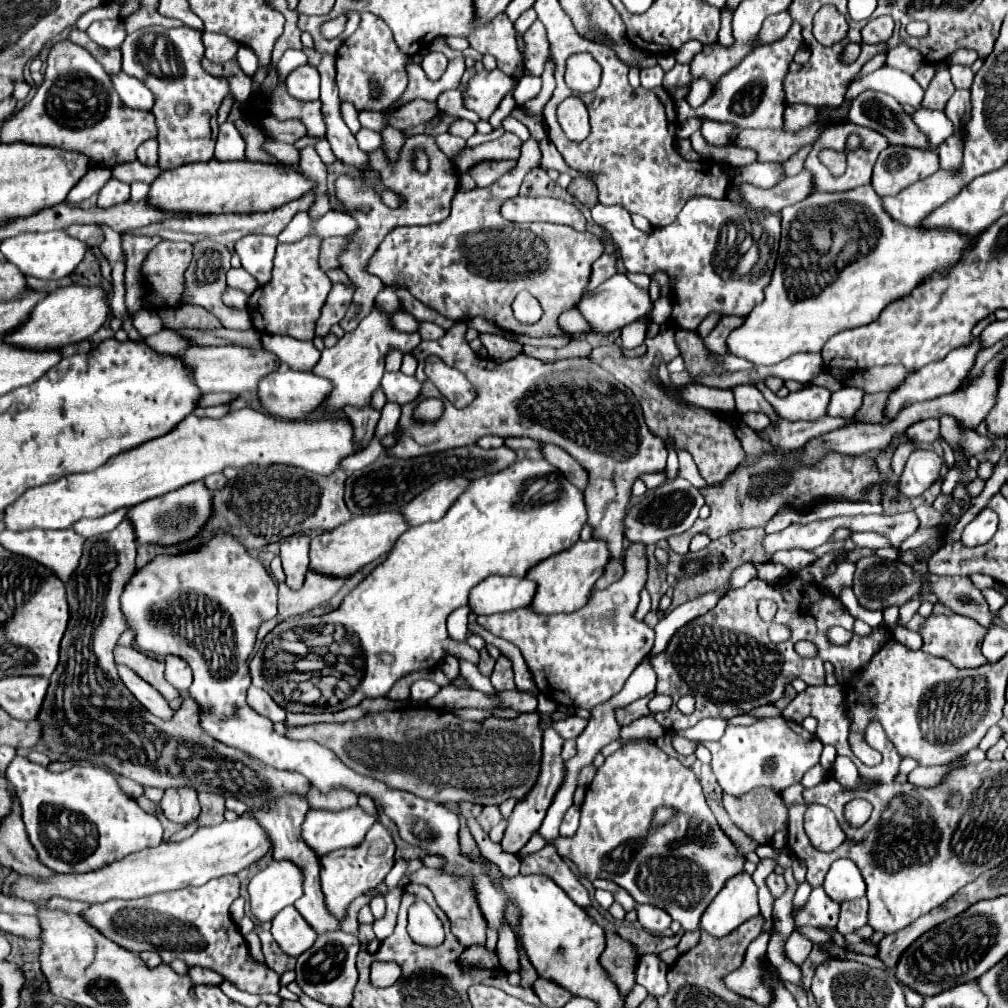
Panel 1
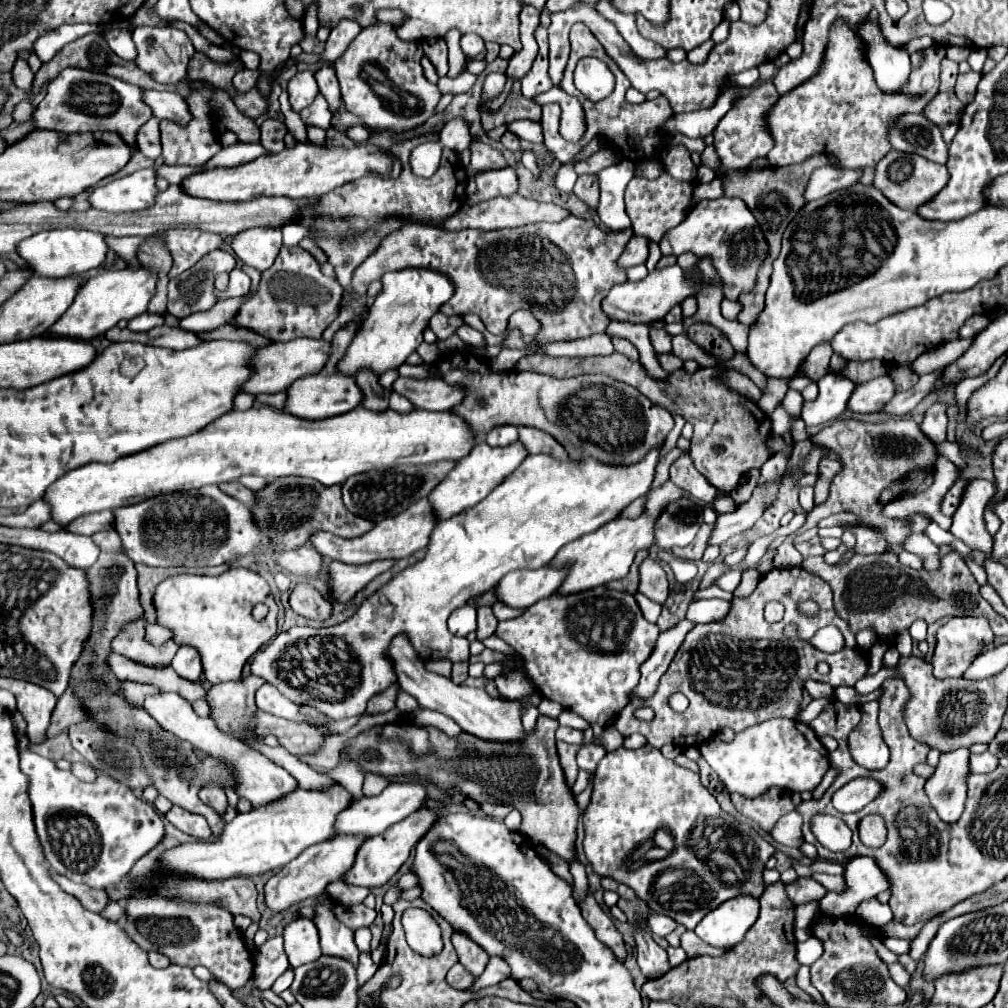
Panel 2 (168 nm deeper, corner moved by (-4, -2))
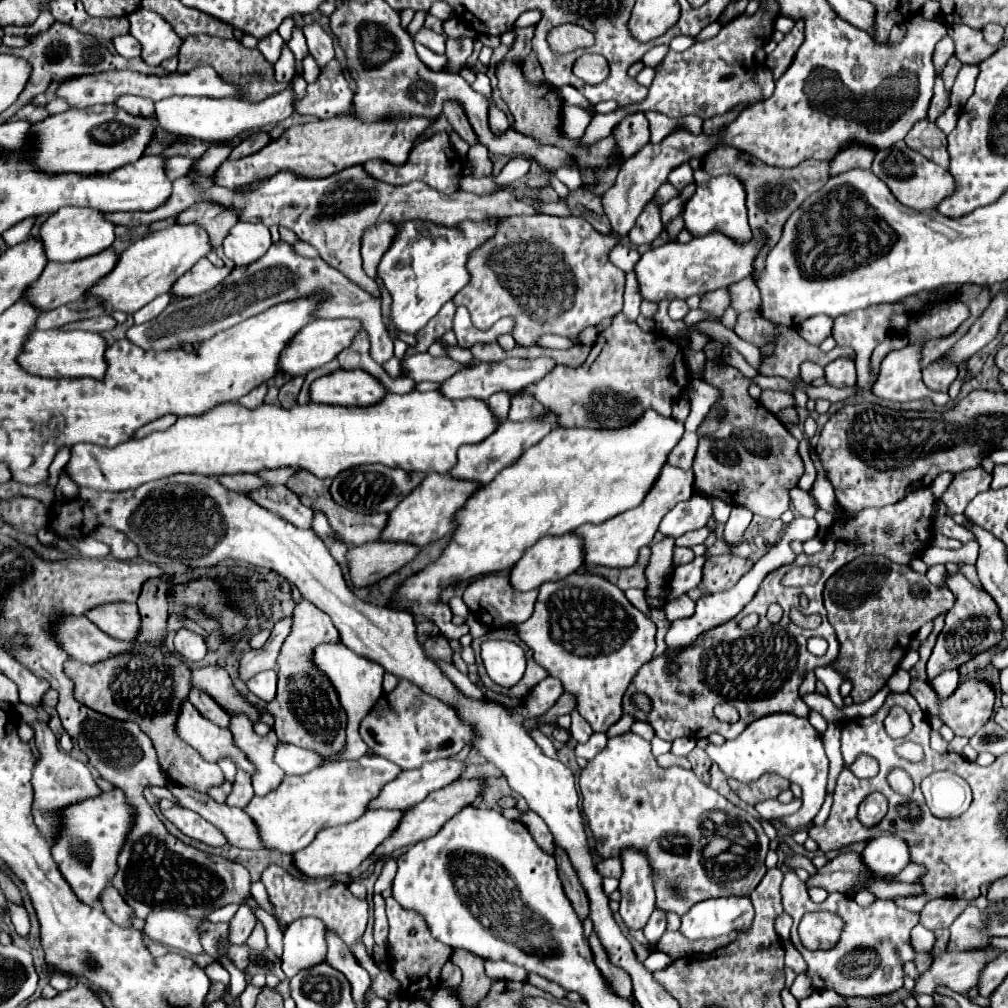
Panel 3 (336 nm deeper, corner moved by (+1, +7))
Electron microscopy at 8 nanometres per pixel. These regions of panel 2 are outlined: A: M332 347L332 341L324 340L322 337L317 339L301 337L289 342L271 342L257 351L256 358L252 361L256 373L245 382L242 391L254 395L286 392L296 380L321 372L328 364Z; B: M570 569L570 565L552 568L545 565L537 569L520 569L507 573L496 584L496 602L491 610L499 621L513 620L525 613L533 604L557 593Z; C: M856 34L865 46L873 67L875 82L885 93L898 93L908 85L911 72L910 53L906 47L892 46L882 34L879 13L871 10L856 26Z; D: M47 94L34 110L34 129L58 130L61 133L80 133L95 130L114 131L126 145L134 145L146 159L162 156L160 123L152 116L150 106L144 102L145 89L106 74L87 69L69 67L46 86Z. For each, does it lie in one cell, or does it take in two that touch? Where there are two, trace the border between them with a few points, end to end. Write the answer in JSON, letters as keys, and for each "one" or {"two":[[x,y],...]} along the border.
{"A":"one","B":{"two":[[496,600],[498,599],[512,607],[524,609]]},"C":"one","D":{"two":[[152,117],[136,131],[135,145]]}}

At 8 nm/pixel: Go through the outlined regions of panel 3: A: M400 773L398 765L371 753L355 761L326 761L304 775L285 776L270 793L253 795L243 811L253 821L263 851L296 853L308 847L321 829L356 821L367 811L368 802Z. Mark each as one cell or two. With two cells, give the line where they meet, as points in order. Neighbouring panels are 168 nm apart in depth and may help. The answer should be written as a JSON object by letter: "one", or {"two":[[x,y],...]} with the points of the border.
{"A":"one"}

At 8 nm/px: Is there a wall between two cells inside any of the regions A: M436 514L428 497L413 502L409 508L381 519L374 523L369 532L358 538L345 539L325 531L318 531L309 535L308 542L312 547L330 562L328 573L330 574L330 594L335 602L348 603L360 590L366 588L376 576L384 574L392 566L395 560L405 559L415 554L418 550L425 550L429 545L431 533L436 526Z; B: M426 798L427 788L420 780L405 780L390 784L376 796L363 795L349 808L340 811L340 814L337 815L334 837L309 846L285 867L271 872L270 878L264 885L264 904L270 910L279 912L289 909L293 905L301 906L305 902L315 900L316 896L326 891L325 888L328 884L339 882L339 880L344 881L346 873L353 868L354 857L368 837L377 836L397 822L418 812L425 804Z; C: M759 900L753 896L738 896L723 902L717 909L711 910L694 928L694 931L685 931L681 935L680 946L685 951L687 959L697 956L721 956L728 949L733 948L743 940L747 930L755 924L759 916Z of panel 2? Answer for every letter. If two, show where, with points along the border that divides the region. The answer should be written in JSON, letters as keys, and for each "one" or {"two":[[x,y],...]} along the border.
{"A":{"two":[[394,560],[384,558],[362,564],[333,561]]},"B":{"two":[[336,835],[351,833],[367,837]]},"C":{"two":[[693,931],[705,942],[727,949]]}}

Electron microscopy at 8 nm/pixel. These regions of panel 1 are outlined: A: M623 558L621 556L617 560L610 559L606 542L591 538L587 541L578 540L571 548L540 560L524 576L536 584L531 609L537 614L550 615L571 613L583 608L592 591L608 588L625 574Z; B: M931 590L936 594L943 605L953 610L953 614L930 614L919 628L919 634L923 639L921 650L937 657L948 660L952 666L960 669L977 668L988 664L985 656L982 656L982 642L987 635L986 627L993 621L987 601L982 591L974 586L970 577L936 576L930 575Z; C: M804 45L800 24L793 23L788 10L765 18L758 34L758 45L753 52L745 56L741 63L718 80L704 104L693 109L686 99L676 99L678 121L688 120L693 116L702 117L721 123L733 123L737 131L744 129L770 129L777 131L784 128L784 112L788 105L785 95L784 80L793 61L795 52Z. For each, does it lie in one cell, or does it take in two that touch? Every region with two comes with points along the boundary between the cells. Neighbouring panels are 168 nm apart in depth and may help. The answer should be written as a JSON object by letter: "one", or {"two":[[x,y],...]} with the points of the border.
{"A":{"two":[[610,559],[603,568],[603,572],[594,582],[594,589]]},"B":{"two":[[953,613],[970,617],[985,627]]},"C":{"two":[[793,23],[783,37],[758,45]]}}

